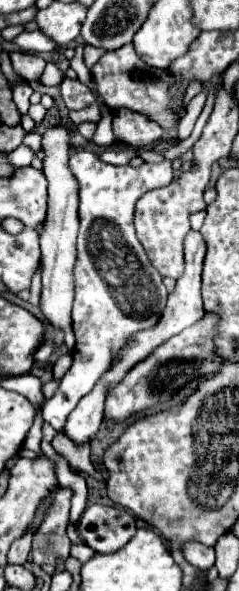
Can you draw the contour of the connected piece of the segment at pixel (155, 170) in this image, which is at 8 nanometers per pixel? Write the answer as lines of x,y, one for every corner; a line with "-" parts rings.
78,150
70,156
70,168
80,184
80,230
78,230
78,258
74,268
74,284
76,284
76,298
72,308
72,332
76,336
76,346
72,352
72,366
64,374
56,394
44,402
42,416
48,424
54,426
54,430
62,430
68,414
76,408
78,398
88,394
98,380
102,372
106,372
106,366
110,366
112,354
120,350
126,344
126,338
138,330
152,328
158,322
158,316
162,308
166,306
166,288
162,284
162,276
158,270
154,270
146,258
144,248
140,246
136,234
134,234
134,204
136,200
158,186
166,186
172,180
172,166
170,160
164,160
160,164
142,164
138,168
132,166
112,166
102,162
94,152

